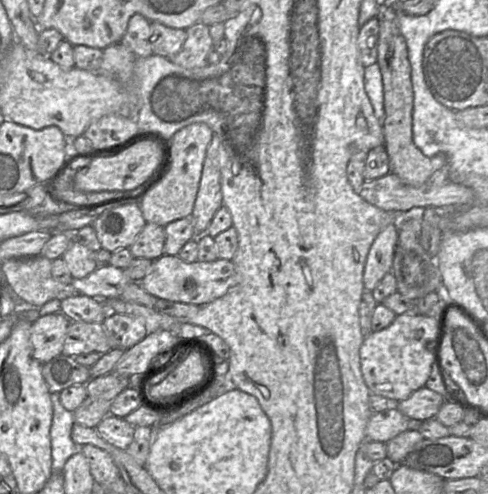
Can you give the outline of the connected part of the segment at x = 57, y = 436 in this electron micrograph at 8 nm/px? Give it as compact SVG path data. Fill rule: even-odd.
M51 393L53 416L50 428L52 473L62 473L66 461L80 450L71 438L75 424L73 412L60 403L60 394Z

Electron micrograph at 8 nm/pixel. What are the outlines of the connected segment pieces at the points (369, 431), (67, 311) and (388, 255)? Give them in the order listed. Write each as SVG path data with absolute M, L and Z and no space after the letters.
M398 409L372 414L366 428L367 440L386 443L408 429L409 418Z
M78 294L61 300L61 313L71 322L102 323L108 312L102 300Z
M395 224L386 226L376 236L365 262L363 272L365 290L372 292L382 278L391 272L397 240L398 228Z

